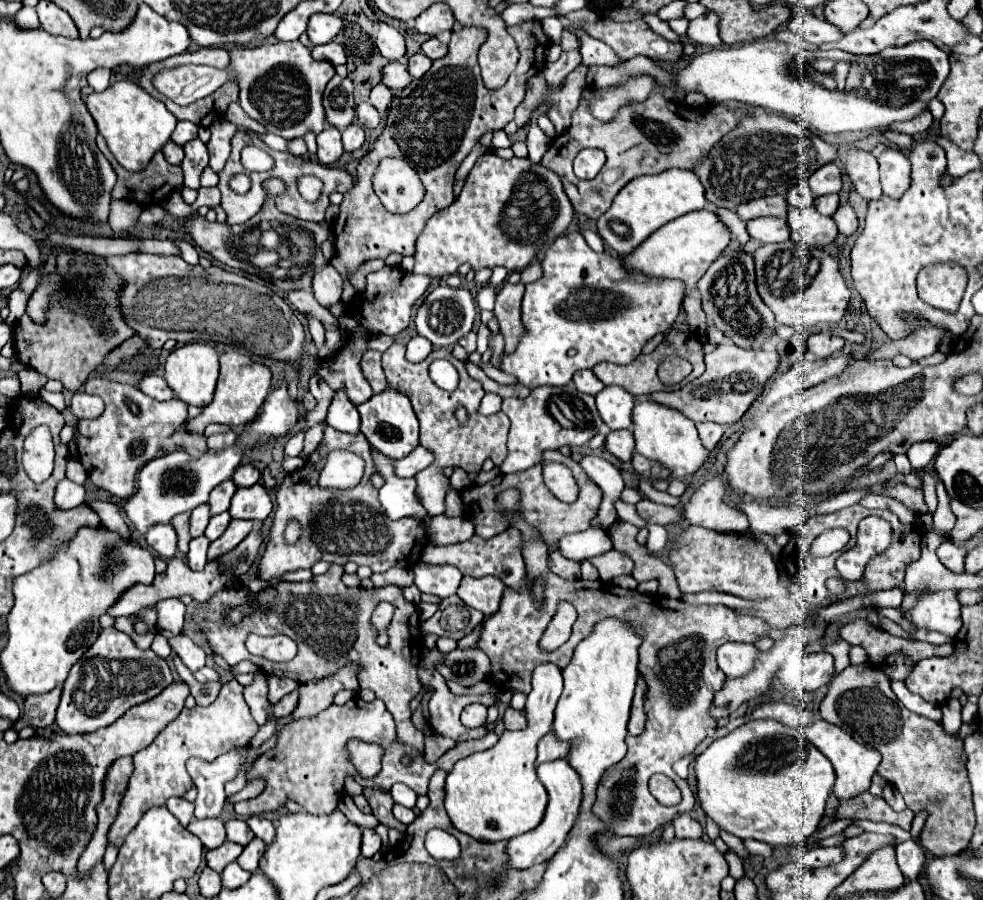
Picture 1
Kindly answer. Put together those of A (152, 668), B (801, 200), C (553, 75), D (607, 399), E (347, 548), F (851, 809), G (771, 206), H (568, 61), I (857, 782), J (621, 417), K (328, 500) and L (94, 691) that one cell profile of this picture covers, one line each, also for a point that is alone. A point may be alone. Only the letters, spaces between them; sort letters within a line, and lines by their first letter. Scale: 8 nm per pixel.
A L
B
C H
D J
E K
F
G
I

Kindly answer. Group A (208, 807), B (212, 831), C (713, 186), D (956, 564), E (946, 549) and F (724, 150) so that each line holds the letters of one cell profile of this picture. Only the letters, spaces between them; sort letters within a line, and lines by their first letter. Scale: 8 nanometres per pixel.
A
B
C F
D E

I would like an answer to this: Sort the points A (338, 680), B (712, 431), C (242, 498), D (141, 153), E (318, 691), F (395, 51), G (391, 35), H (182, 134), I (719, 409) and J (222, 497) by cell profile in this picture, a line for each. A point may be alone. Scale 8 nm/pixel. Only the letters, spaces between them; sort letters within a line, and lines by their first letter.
A E
B
C
D
F G
H
I
J

